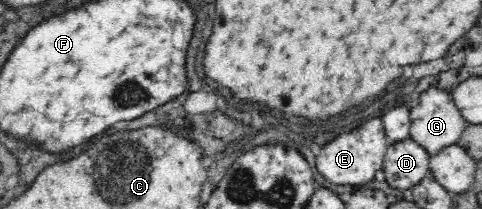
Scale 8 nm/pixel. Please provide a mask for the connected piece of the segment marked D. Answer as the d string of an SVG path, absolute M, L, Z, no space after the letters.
M411 138L390 144L382 167L389 188L409 189L430 175L430 156L424 147Z

